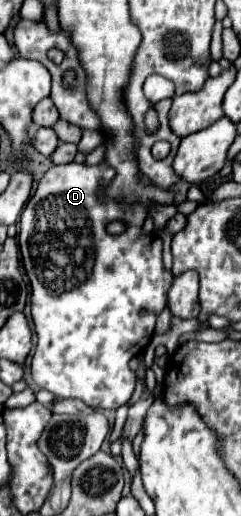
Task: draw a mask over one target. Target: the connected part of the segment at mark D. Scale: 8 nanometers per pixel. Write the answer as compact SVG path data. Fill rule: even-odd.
M67 163L67 165L55 165L51 167L43 179L37 185L35 195L29 199L29 203L25 205L21 219L19 219L19 247L21 247L21 255L23 255L23 265L25 271L29 275L31 281L31 317L33 317L33 325L35 325L35 333L37 333L37 347L33 353L33 363L31 363L31 375L33 381L41 387L47 389L51 393L55 393L57 397L73 397L73 399L81 399L83 403L87 403L93 409L119 409L123 403L127 403L135 391L135 373L129 369L129 361L143 353L145 347L149 345L151 337L153 337L153 329L155 329L155 319L157 315L163 311L165 303L167 303L167 289L173 283L173 275L171 271L163 269L163 261L161 261L161 251L163 251L163 241L159 239L159 235L149 233L143 235L141 233L141 225L145 221L145 209L137 207L129 207L123 209L119 203L105 203L101 201L101 181L109 183L115 177L115 171L107 165L83 165L83 163ZM111 221L123 221L125 223L125 231L119 235L111 235L107 233L107 225Z

